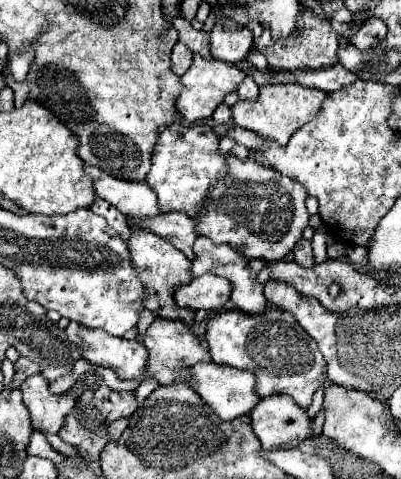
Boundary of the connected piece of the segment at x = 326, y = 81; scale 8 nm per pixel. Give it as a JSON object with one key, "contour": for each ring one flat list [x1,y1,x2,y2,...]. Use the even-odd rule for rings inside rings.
{"contour":[[335,63,333,67,323,67,319,71,295,71,295,81,303,87,315,87,325,93,333,93,343,89,345,85,351,85,359,77,351,71,347,71,341,63]]}

